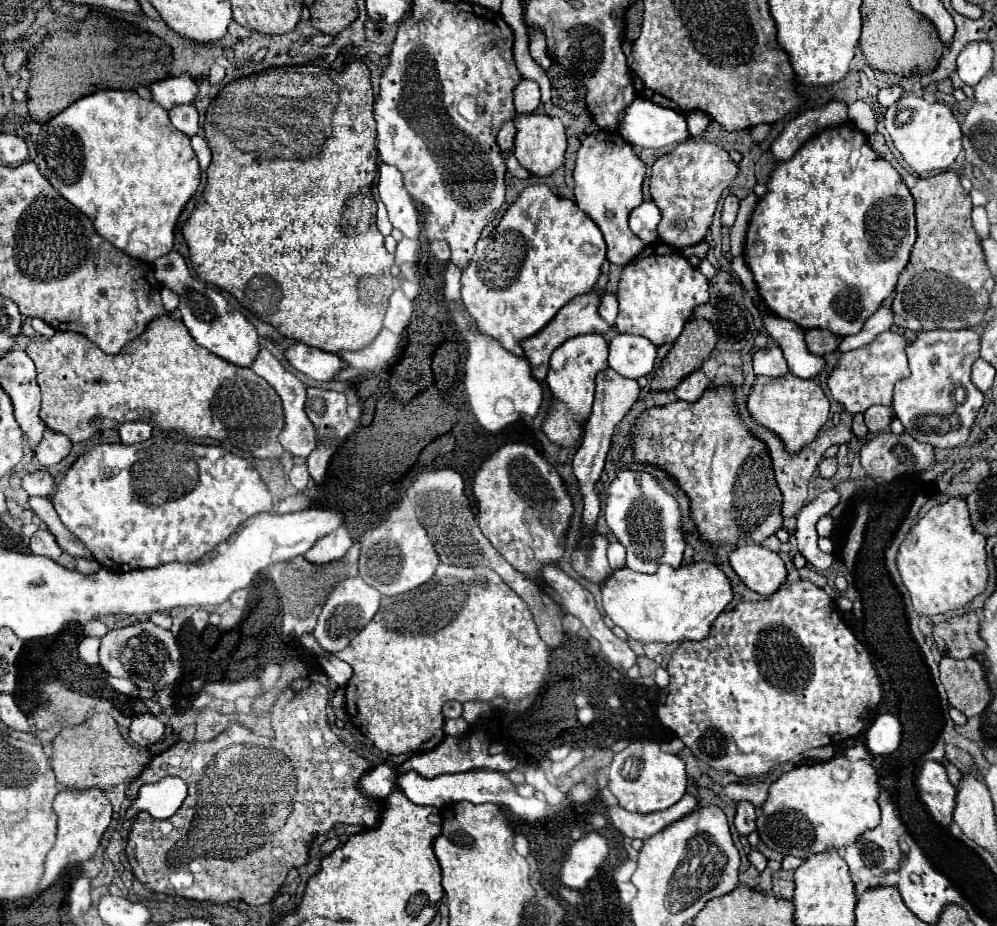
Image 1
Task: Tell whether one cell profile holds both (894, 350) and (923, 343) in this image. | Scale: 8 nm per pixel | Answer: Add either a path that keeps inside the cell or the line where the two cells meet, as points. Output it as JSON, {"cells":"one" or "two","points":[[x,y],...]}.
{"cells":"two","points":[[892,406],[894,386],[898,383],[898,380],[903,380],[910,375],[906,354],[906,346],[910,338]]}

